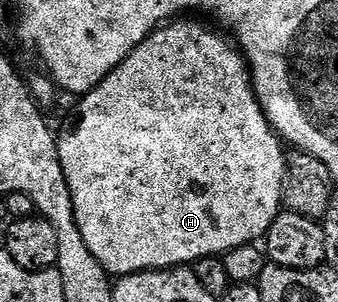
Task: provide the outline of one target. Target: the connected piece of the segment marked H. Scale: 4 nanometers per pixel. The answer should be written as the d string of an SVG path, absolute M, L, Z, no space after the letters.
M184 17L159 27L150 37L146 37L146 41L142 41L142 45L138 45L138 49L134 49L134 53L130 53L118 69L111 71L93 91L77 102L80 104L76 107L76 120L58 135L58 157L62 161L62 173L66 173L66 185L70 185L70 197L77 205L96 203L98 210L112 211L108 219L112 226L112 247L95 248L98 261L112 277L195 265L198 260L211 255L222 257L230 249L238 249L238 245L263 240L282 210L286 147L268 124L268 118L264 116L264 110L252 91L252 72L248 70L248 61L223 34L215 35L211 26L203 27L195 21L200 22Z

